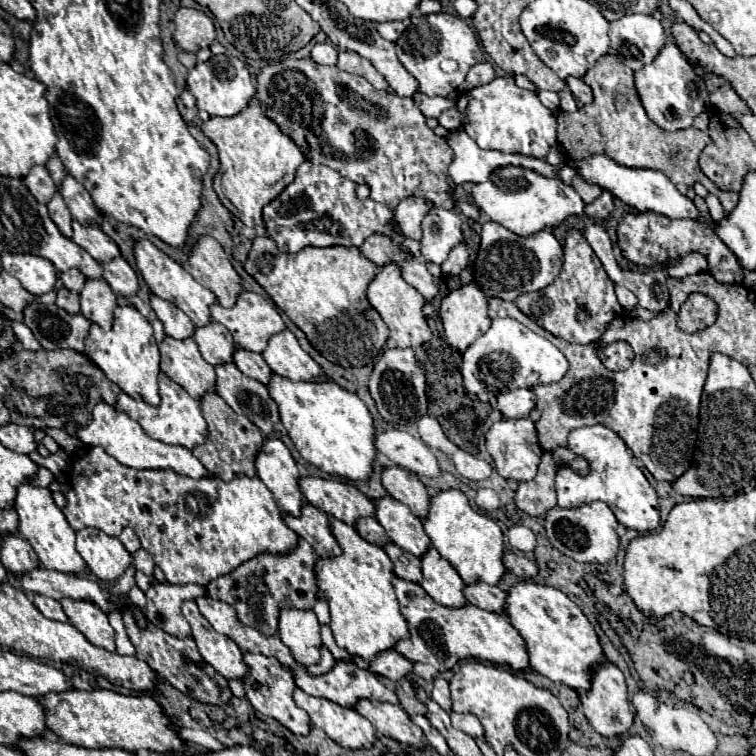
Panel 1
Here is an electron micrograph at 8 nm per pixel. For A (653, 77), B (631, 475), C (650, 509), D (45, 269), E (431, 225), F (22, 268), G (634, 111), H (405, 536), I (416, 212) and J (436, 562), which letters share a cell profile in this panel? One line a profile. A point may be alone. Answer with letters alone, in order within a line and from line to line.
A
B C
D F
E
G
H
I
J

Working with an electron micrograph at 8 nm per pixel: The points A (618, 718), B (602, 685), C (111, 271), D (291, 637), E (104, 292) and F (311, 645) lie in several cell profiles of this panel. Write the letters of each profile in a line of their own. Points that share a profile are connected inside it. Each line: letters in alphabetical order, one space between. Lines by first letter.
A B
C
D F
E

